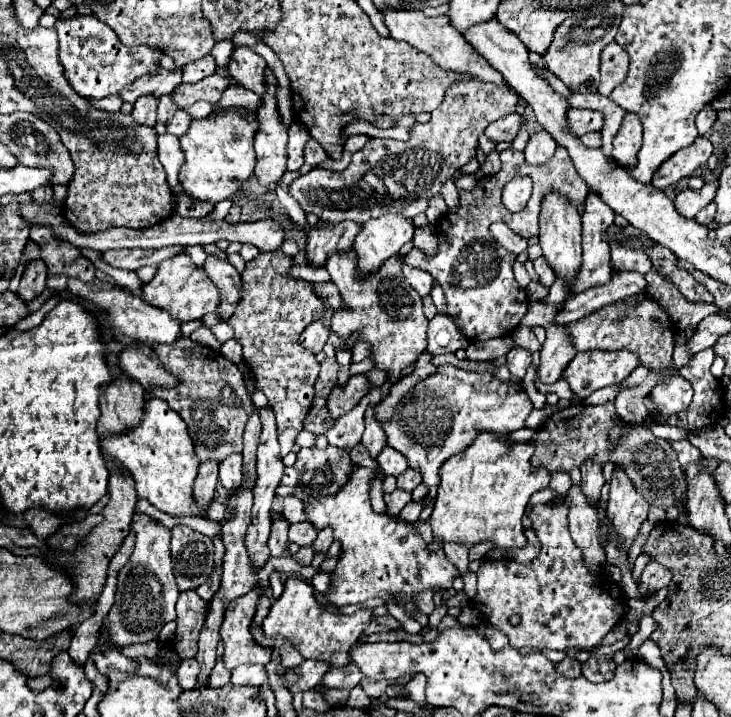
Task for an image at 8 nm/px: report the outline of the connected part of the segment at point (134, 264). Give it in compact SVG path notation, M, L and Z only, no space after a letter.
M172 245L172 247L162 247L162 249L118 249L118 251L104 251L100 257L118 269L130 269L138 271L144 265L158 265L164 259L176 257L184 253L186 247L182 245Z

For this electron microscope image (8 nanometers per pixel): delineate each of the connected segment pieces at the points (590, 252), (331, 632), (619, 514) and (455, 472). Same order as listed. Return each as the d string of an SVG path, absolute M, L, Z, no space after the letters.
M588 193L586 203L584 203L584 213L582 213L582 247L584 247L584 255L582 255L582 267L576 273L574 281L572 281L572 291L582 293L590 287L598 287L610 281L612 271L610 271L610 245L608 245L608 227L614 223L614 211L594 193Z
M288 577L284 583L282 597L272 605L268 617L264 619L266 635L284 635L288 641L294 641L304 659L322 660L322 654L340 654L360 639L364 627L372 619L372 609L362 609L352 615L328 613L314 597L314 587L298 577Z
M616 467L610 479L610 501L607 511L612 519L612 527L620 537L620 547L630 547L642 521L648 515L648 503L638 491L634 489L630 477L624 473L622 467Z
M482 431L462 453L452 455L440 467L440 485L434 501L430 525L436 537L444 541L474 545L480 541L494 541L502 549L524 547L522 515L530 497L548 487L550 473L544 467L534 469L530 457L534 445L514 443L508 435L494 435Z

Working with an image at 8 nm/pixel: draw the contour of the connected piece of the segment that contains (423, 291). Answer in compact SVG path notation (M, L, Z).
M402 263L402 271L404 271L406 281L418 291L420 297L430 295L432 287L434 287L434 279L432 279L432 275L428 275L426 271L416 271L414 267L408 267L406 263Z

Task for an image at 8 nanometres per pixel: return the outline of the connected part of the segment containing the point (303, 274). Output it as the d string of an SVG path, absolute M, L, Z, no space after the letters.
M294 265L294 267L290 269L290 275L292 275L292 277L300 277L300 279L310 281L310 283L330 281L330 275L328 275L326 269L322 269L322 267L302 267L302 265Z

